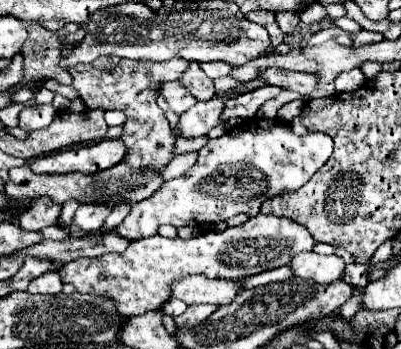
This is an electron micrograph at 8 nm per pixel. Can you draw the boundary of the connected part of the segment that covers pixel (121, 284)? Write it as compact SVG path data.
M263 215L249 217L237 227L227 227L223 233L203 233L193 239L165 239L161 235L131 241L125 253L109 253L93 259L75 259L59 269L63 283L75 285L77 291L93 291L97 295L113 297L121 315L143 315L161 307L169 299L169 283L185 275L201 273L209 279L239 279L257 275L275 267L289 265L299 253L309 253L315 247L315 239L309 231L283 217Z

